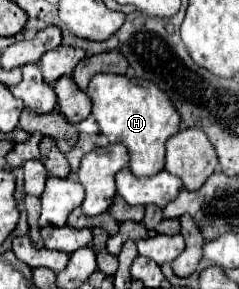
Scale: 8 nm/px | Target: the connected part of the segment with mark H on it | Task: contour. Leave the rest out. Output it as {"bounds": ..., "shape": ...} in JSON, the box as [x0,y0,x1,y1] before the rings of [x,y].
{"bounds":[87,75,179,177],"shape":[[[95,75],[89,81],[87,97],[93,103],[93,119],[109,143],[121,143],[129,151],[129,171],[135,177],[151,177],[163,171],[165,141],[179,131],[179,113],[159,87],[143,79],[129,79],[125,75]]]}

